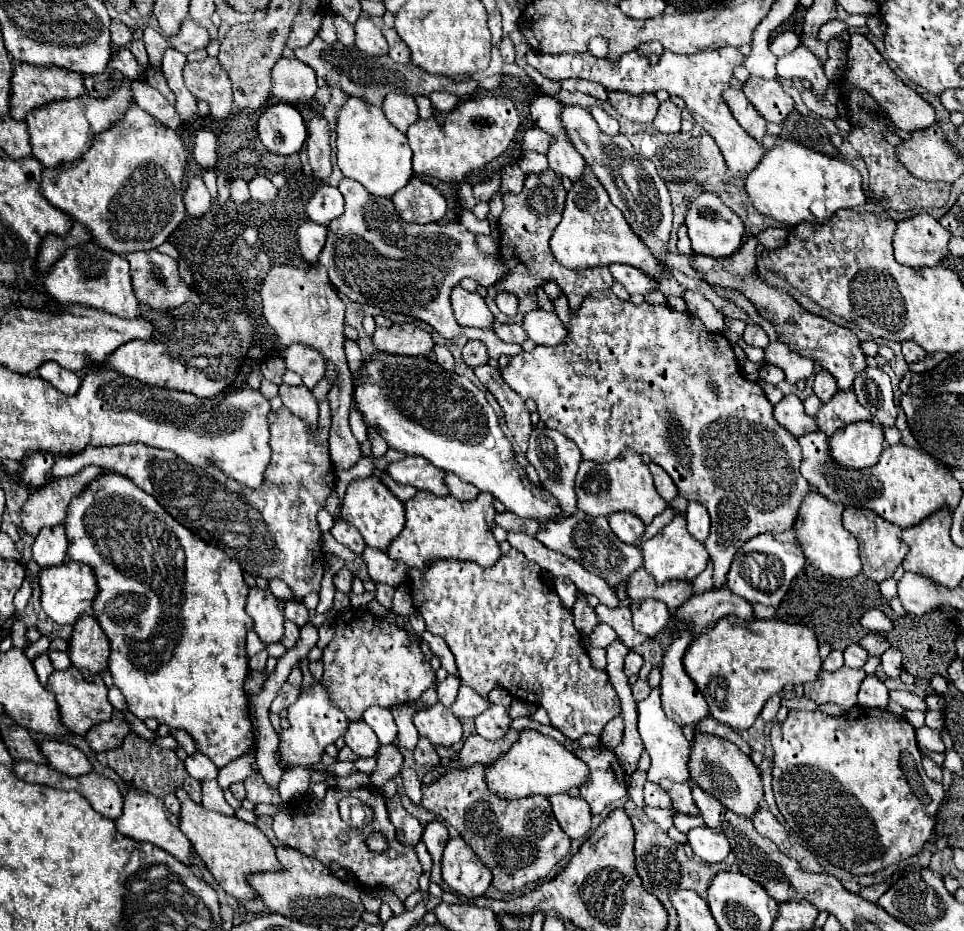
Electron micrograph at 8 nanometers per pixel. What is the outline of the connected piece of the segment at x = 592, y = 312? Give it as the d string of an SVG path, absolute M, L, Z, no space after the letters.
M612 290L592 292L584 300L584 304L580 306L580 310L574 316L568 312L568 300L566 300L564 294L554 298L552 304L554 304L554 314L558 314L558 318L562 320L562 324L568 330L568 338L562 344L558 344L558 346L536 346L532 352L520 352L516 356L510 356L510 362L502 368L502 380L516 394L520 394L522 398L532 398L536 402L536 406L538 406L540 420L546 424L546 428L558 430L566 438L570 438L580 448L584 460L610 462L624 448L634 448L638 454L646 452L652 458L654 464L662 466L672 476L680 496L684 496L686 500L694 500L694 502L704 504L708 508L710 518L712 518L712 530L710 530L710 536L704 542L704 546L706 546L706 550L708 550L708 554L710 554L710 558L714 562L716 588L722 588L722 584L726 582L726 572L730 570L730 562L732 562L736 550L746 540L750 540L750 538L754 538L754 536L758 536L762 532L786 532L786 530L794 528L800 504L802 504L804 496L810 492L810 484L800 474L802 450L800 450L798 440L774 420L774 404L766 398L766 394L760 388L760 384L752 382L752 380L746 380L740 374L734 350L732 350L730 342L724 338L724 334L706 332L706 326L702 324L702 320L698 320L698 316L694 316L690 312L672 310L666 304L642 302L640 306L636 306L630 300L624 302L624 300L616 298Z

